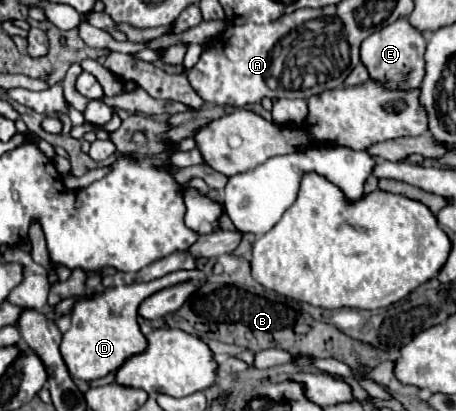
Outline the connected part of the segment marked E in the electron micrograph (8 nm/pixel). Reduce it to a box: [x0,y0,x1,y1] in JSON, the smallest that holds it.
[361,18,425,90]

